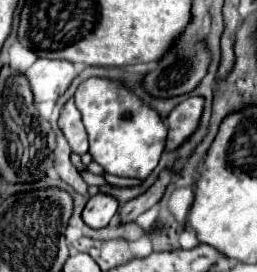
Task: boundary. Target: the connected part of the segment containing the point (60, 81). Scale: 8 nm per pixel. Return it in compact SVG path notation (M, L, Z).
M37 59L33 67L27 69L25 79L33 91L35 103L41 101L57 101L77 75L77 67L69 61L53 61L53 59Z

